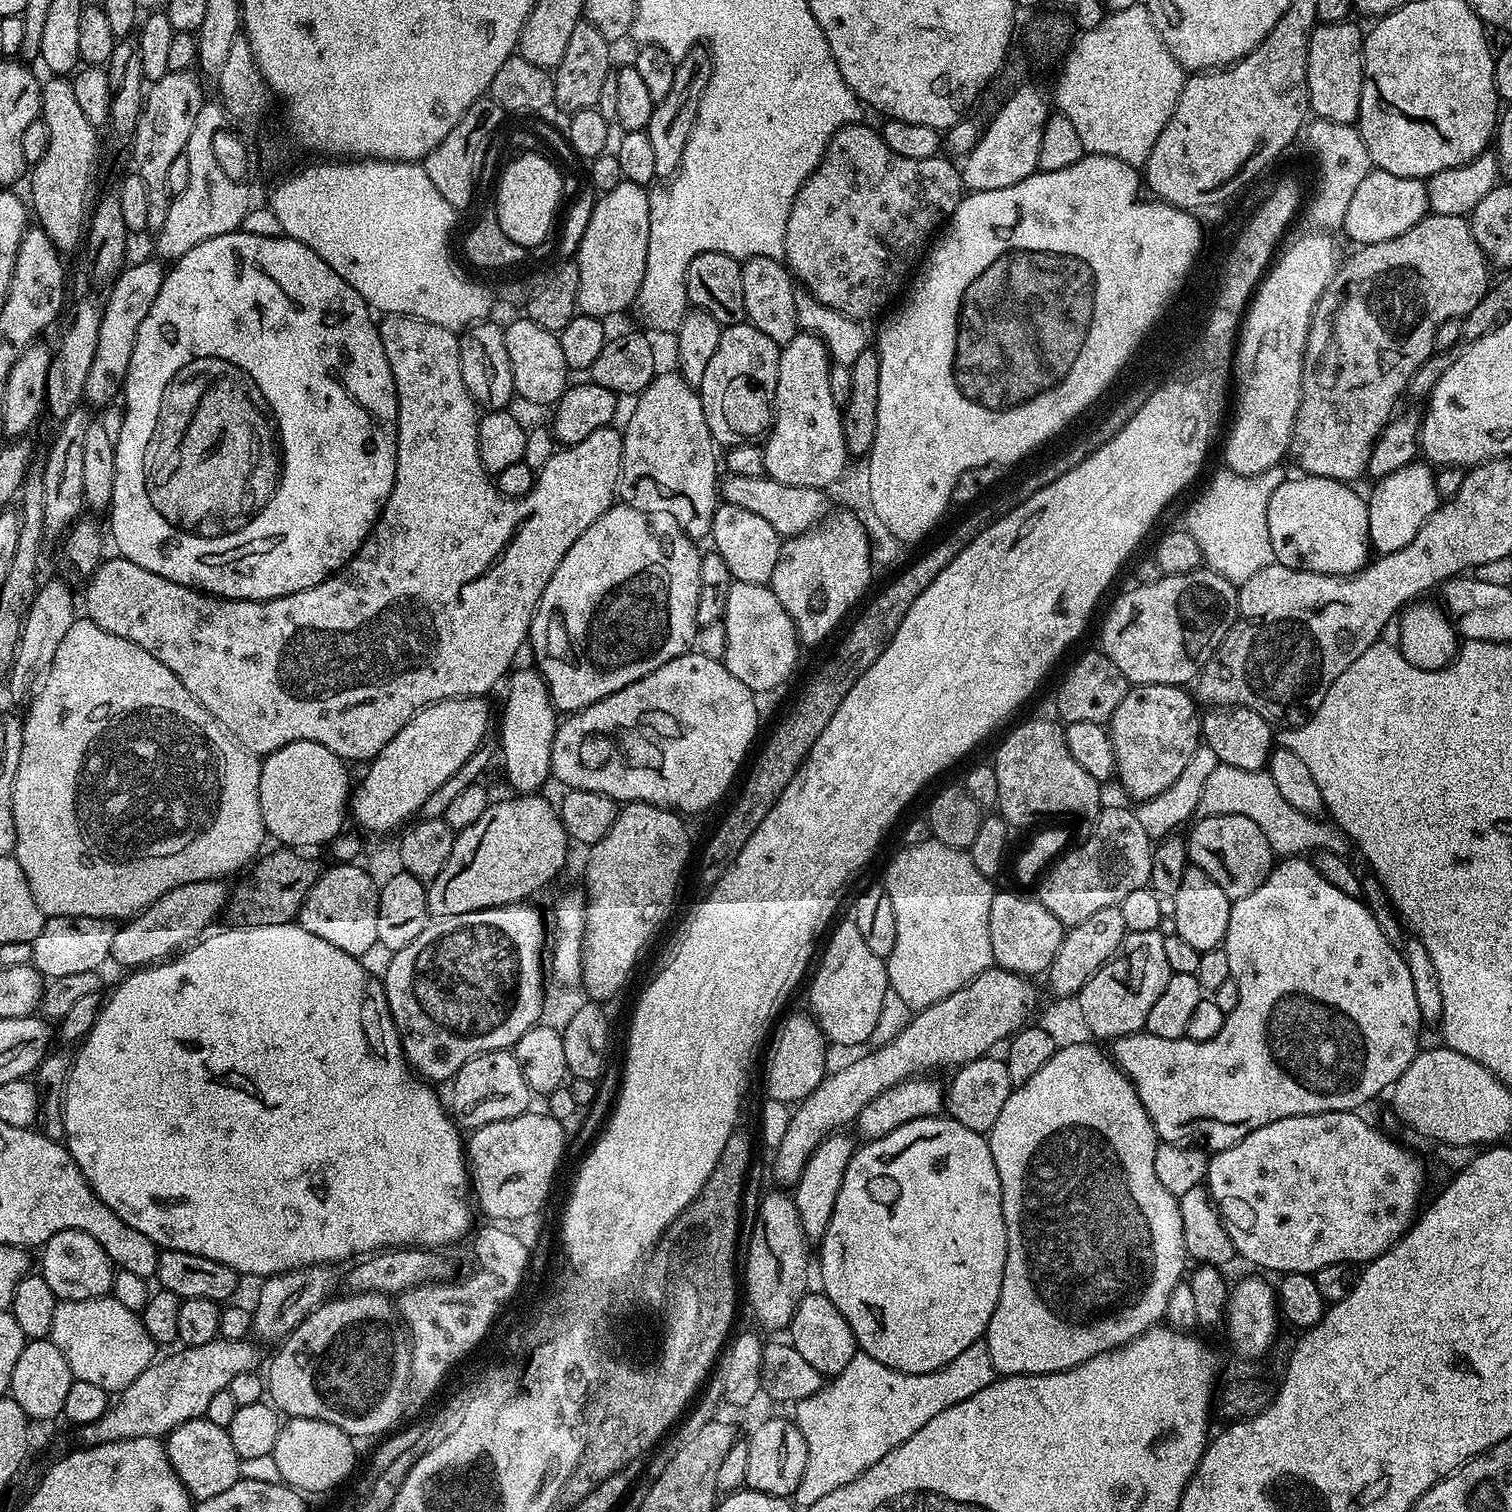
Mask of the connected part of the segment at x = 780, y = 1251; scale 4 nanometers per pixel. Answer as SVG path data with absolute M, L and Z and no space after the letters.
M772 1192L756 1212L756 1225L748 1240L748 1265L742 1268L742 1288L752 1299L752 1312L768 1328L787 1329L798 1302L809 1291L808 1247L796 1201L784 1192Z

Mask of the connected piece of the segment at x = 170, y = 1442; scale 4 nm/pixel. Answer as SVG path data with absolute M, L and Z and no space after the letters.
M201 1418L178 1426L168 1433L166 1447L168 1460L193 1501L214 1498L214 1494L230 1490L230 1486L234 1486L234 1482L241 1479L241 1458L234 1450L234 1442L230 1442L228 1429L214 1426L214 1422Z

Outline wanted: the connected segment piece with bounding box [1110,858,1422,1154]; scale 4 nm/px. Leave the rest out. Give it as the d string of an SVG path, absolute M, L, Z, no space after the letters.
M1284 858L1273 867L1272 873L1266 878L1266 882L1262 886L1258 886L1258 890L1254 890L1254 894L1246 894L1246 898L1238 898L1232 901L1232 909L1230 910L1230 918L1232 924L1226 926L1226 938L1223 942L1224 953L1226 958L1230 958L1230 974L1232 980L1238 982L1238 1006L1234 1006L1234 1010L1230 1010L1224 1017L1224 1025L1222 1030L1218 1030L1218 1034L1214 1034L1214 1038L1210 1038L1206 1042L1194 1042L1187 1038L1182 1040L1171 1040L1170 1038L1154 1038L1154 1034L1143 1030L1130 1034L1129 1036L1119 1036L1118 1039L1111 1041L1110 1055L1116 1061L1116 1065L1127 1074L1130 1082L1134 1086L1134 1090L1138 1094L1138 1098L1142 1102L1142 1106L1146 1110L1146 1114L1150 1118L1150 1122L1154 1126L1157 1137L1166 1144L1186 1144L1195 1142L1197 1145L1203 1146L1209 1153L1215 1154L1234 1147L1238 1142L1242 1142L1242 1138L1246 1138L1246 1134L1250 1134L1254 1130L1258 1130L1262 1126L1266 1126L1270 1122L1278 1122L1282 1118L1290 1118L1291 1116L1316 1116L1320 1112L1351 1112L1353 1110L1363 1109L1363 1104L1367 1100L1375 1098L1379 1092L1387 1093L1395 1084L1399 1076L1406 1070L1406 1066L1410 1066L1410 1062L1416 1057L1420 1044L1420 1028L1422 1029L1422 1021L1420 1011L1418 1010L1418 998L1414 994L1414 981L1410 978L1410 966L1406 966L1404 961L1404 953L1399 947L1392 945L1390 937L1384 933L1382 925L1376 921L1376 916L1363 904L1363 899L1351 896L1350 894L1342 894L1342 890L1338 890L1338 886L1330 886L1330 882L1326 882L1326 878L1322 878L1322 874L1318 874L1318 870L1308 858Z

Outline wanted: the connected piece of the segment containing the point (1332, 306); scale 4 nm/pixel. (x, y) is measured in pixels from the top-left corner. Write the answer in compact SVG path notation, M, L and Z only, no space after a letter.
M1429 214L1421 218L1417 224L1410 226L1406 234L1398 234L1398 238L1390 238L1386 242L1374 242L1355 249L1352 257L1345 259L1340 267L1336 269L1336 277L1328 284L1319 303L1316 304L1316 311L1312 313L1312 325L1308 331L1308 341L1304 347L1304 377L1300 387L1300 405L1292 431L1292 442L1290 445L1291 459L1296 459L1301 473L1309 476L1321 476L1341 482L1356 482L1368 471L1368 463L1372 448L1381 436L1381 432L1387 426L1388 421L1397 411L1396 399L1405 395L1411 376L1415 374L1420 366L1432 357L1436 348L1436 331L1442 322L1450 318L1462 318L1487 294L1490 287L1488 280L1488 268L1490 261L1484 251L1478 246L1478 242L1472 233L1472 225L1463 216L1451 216L1450 214Z

